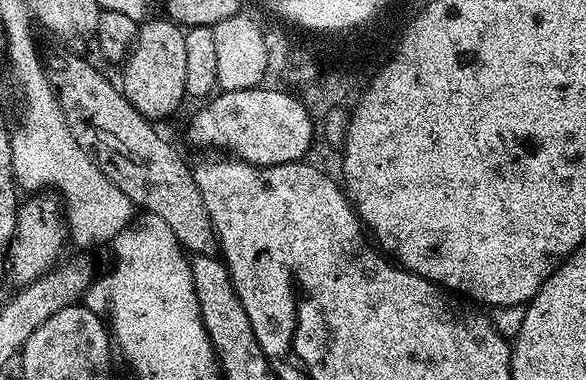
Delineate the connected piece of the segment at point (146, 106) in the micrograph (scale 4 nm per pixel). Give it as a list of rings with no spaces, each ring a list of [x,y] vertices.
[[[163,16],[150,17],[142,21],[137,28],[137,40],[129,52],[129,57],[124,63],[125,71],[121,74],[119,89],[125,99],[134,106],[147,120],[165,118],[173,114],[181,106],[181,101],[186,101],[185,85],[187,84],[187,51],[185,48],[185,30],[176,22]]]

